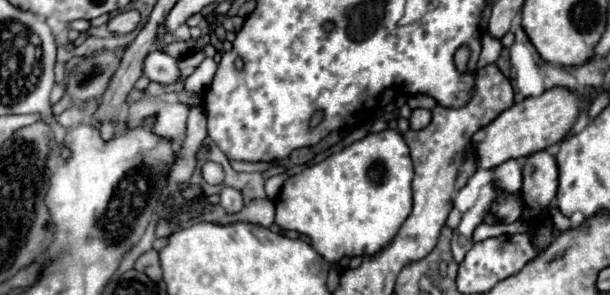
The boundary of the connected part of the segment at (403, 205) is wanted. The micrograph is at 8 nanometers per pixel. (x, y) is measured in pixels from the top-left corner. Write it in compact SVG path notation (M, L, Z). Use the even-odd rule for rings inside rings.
M400 132L368 134L300 174L286 178L276 202L276 224L310 238L326 262L376 254L390 244L412 210L412 160Z

